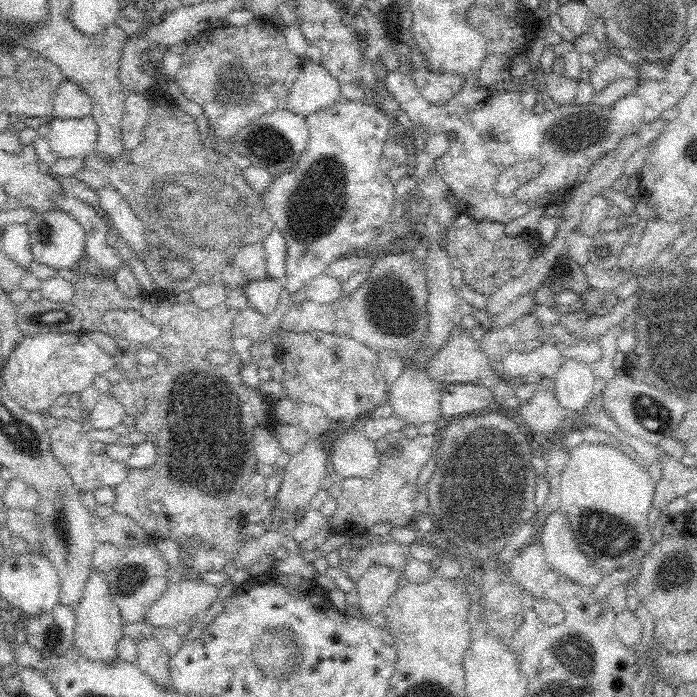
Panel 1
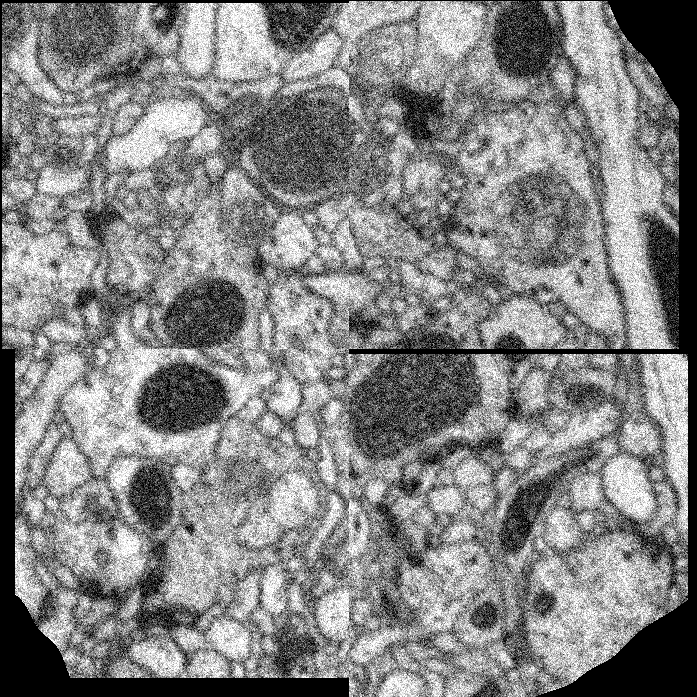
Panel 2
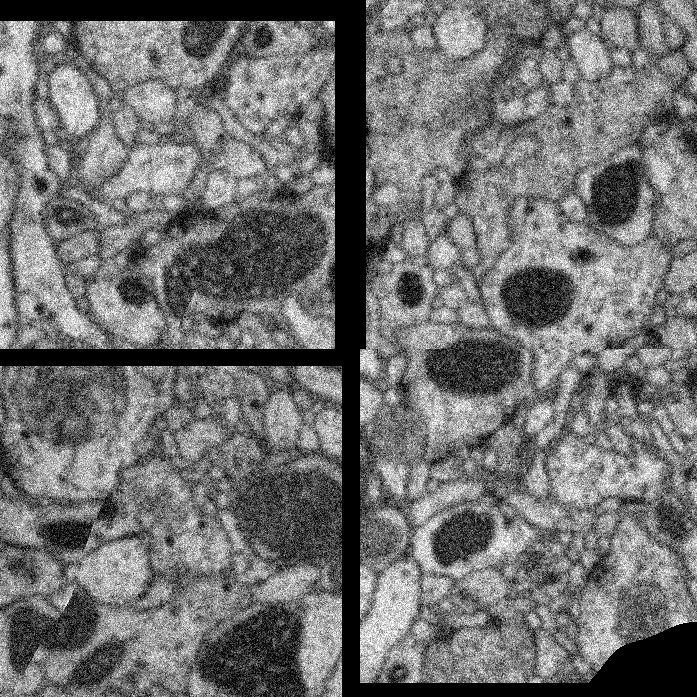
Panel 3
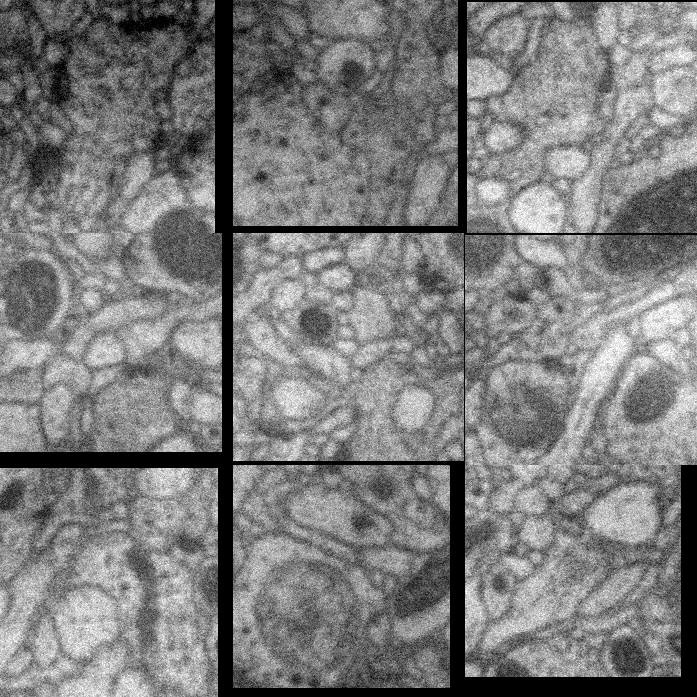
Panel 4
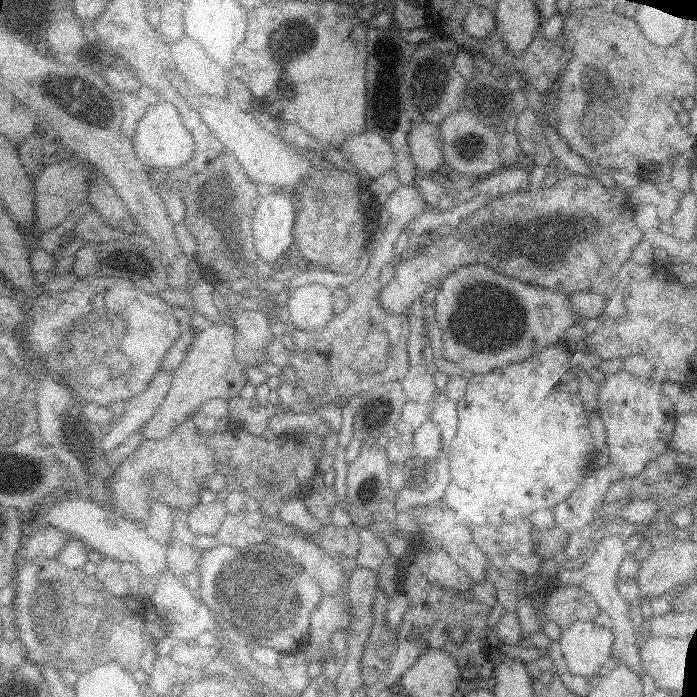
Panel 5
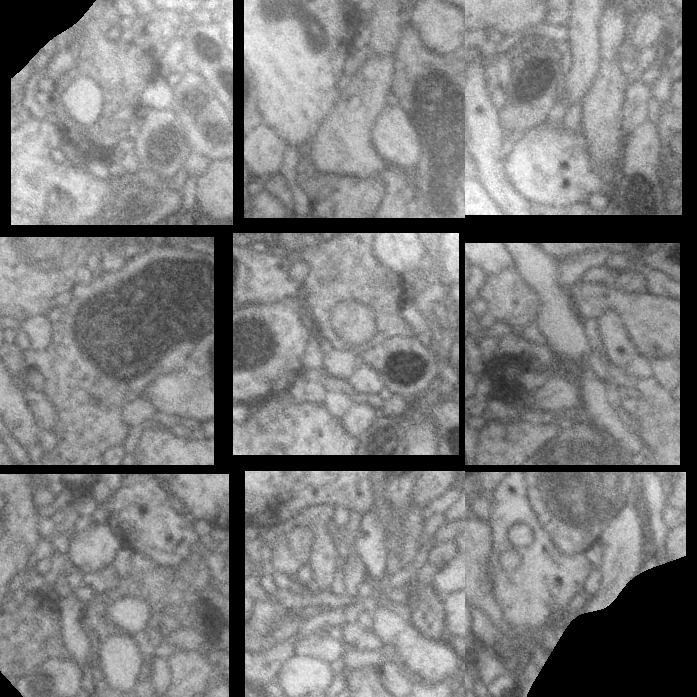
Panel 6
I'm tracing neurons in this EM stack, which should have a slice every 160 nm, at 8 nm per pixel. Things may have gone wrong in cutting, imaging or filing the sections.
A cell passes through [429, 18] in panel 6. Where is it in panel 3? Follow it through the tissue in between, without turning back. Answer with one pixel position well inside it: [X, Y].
[119, 572]

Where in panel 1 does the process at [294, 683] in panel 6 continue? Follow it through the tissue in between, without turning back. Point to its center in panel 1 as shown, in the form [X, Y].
[68, 139]

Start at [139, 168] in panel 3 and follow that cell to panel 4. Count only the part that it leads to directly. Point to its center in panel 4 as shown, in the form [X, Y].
[524, 402]

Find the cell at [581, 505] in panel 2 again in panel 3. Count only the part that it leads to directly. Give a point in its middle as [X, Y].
[105, 154]

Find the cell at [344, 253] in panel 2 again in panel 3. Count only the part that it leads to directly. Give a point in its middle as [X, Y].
[282, 420]

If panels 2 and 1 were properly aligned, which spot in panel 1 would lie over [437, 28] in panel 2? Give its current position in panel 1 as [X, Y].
[498, 665]

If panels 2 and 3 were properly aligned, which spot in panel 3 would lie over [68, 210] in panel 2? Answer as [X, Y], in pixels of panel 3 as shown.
[564, 506]

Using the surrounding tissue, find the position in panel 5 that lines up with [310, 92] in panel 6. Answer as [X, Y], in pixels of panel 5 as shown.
[319, 131]

